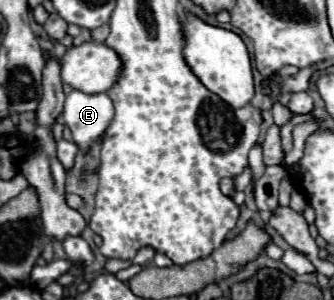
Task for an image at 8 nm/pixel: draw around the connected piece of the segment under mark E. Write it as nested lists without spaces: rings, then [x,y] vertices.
[[[73,89],[65,97],[63,121],[71,129],[73,141],[79,145],[79,149],[89,151],[89,147],[103,137],[111,119],[113,103],[107,93],[87,95]]]

